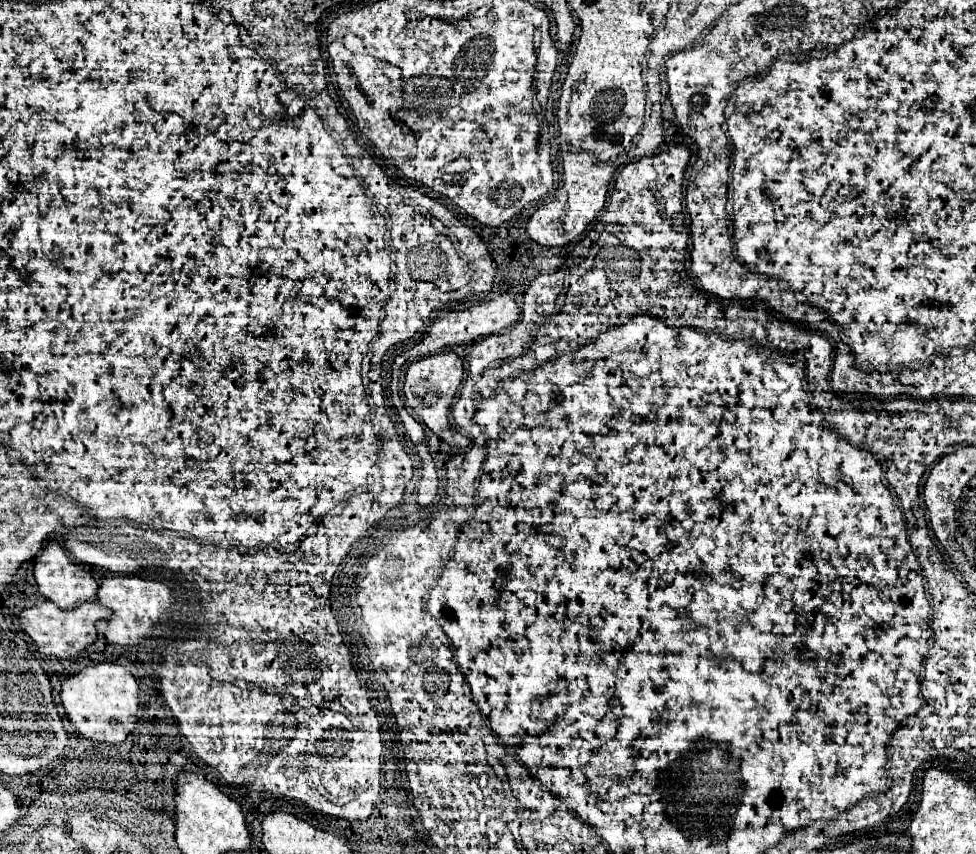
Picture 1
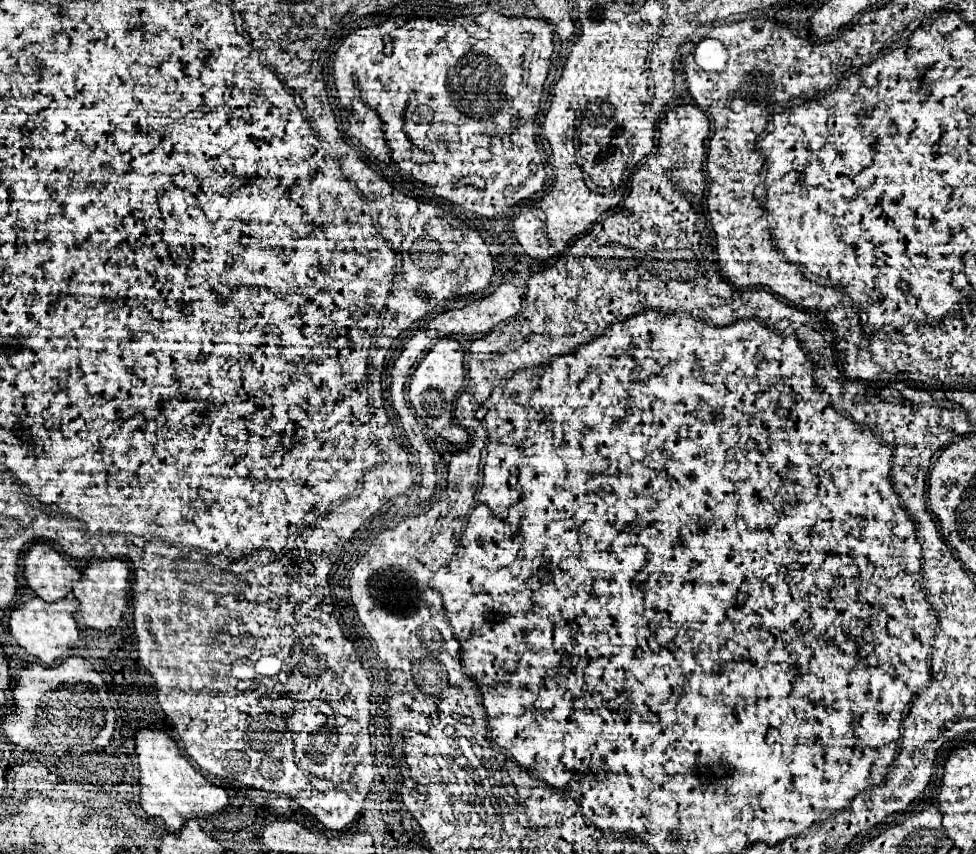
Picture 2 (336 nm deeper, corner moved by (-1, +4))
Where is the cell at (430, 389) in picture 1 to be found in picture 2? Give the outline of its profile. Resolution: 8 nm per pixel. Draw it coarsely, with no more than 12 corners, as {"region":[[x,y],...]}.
{"region":[[439,340],[411,376],[411,406],[443,406],[463,387],[463,348]]}

